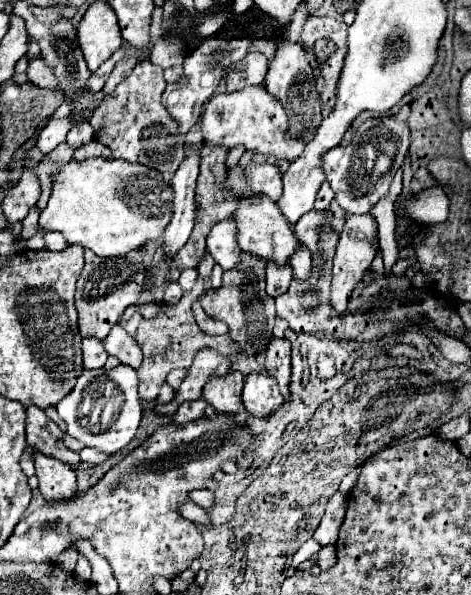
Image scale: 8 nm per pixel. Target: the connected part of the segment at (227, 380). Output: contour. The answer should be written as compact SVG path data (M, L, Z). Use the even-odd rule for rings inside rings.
M229 372L225 376L211 376L203 388L203 398L211 404L217 412L243 412L241 402L241 388L245 376L241 372Z

